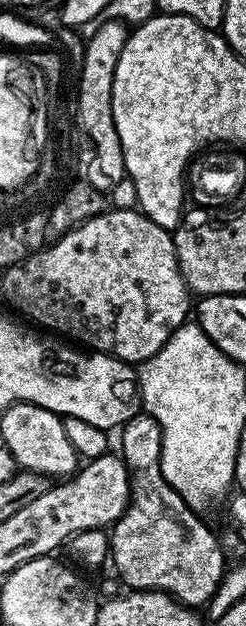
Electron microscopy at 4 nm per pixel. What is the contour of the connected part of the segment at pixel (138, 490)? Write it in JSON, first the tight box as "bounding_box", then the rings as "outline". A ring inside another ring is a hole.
{"bounding_box":[109,414,228,608],"outline":[[[133,414],[120,427],[117,449],[130,473],[130,503],[126,510],[109,527],[109,561],[118,569],[118,574],[127,582],[130,590],[164,590],[178,602],[191,608],[202,608],[209,603],[222,582],[228,561],[222,555],[218,538],[201,522],[199,515],[186,503],[162,474],[162,429],[151,414]]]}

